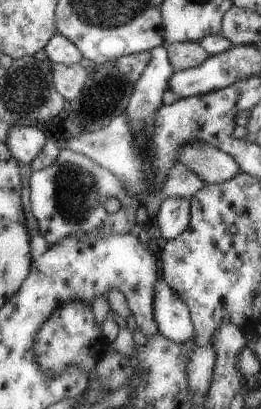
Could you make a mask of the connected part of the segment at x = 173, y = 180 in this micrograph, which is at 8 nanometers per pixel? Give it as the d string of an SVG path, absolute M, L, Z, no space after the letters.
M176 162L169 169L165 183L161 185L161 193L166 198L191 199L202 189L205 181L194 170L182 162Z

